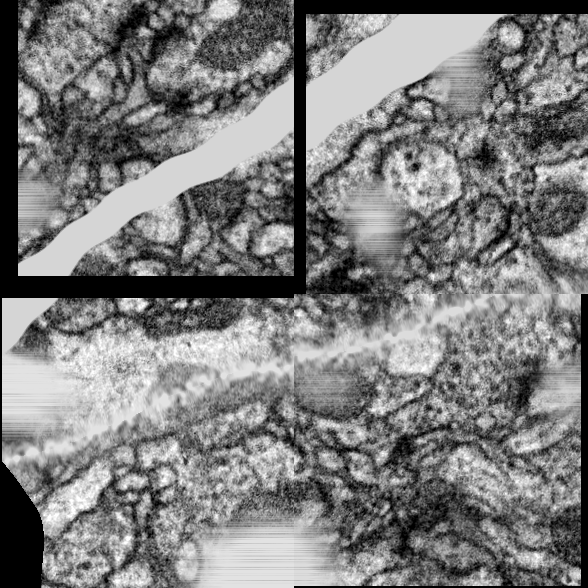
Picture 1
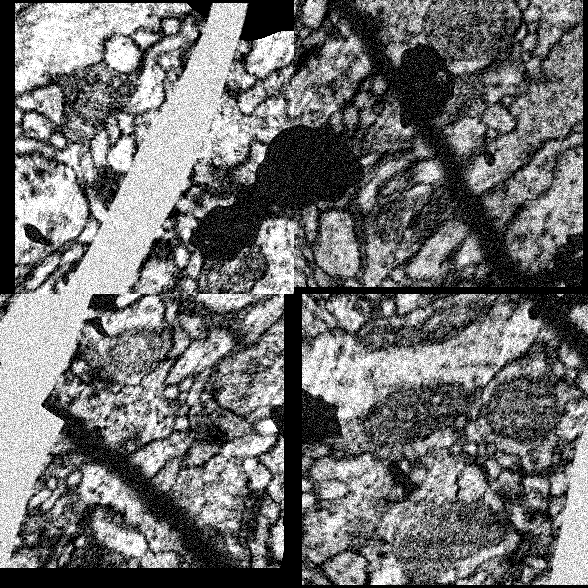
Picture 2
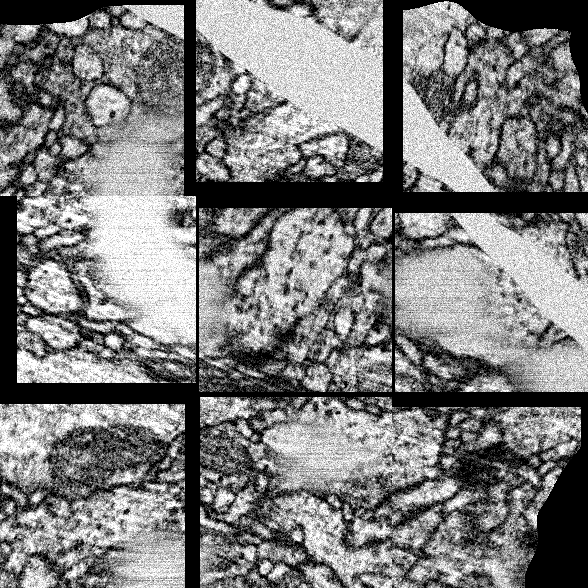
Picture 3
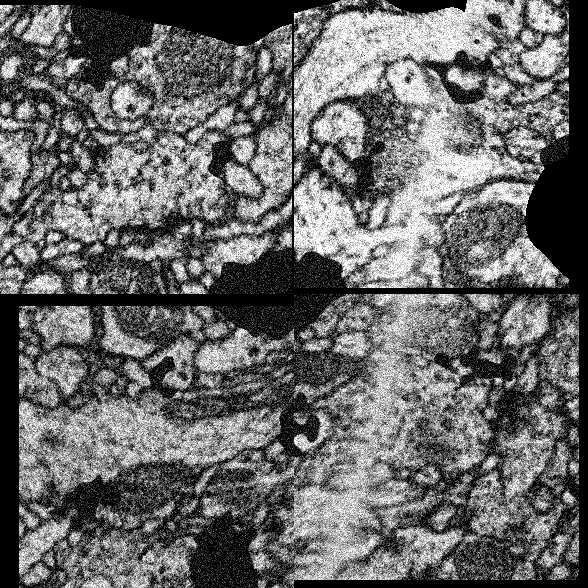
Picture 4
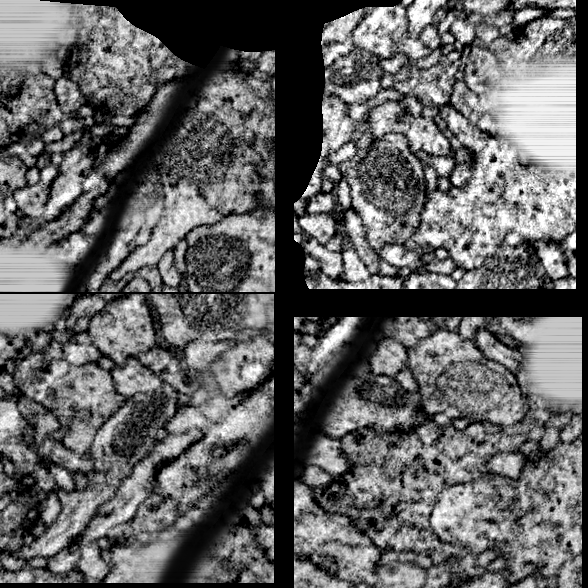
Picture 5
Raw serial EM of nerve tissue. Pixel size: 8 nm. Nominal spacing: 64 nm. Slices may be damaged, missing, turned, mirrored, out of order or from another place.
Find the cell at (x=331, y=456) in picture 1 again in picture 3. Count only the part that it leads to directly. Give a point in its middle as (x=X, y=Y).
(x=224, y=498)

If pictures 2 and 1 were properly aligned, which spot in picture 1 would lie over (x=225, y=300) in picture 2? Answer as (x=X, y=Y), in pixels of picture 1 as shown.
(x=584, y=255)

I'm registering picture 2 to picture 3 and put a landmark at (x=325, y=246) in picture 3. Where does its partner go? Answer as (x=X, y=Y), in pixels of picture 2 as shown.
(x=57, y=201)

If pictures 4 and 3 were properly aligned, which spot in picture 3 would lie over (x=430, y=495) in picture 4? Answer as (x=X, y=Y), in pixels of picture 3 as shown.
(x=385, y=539)

